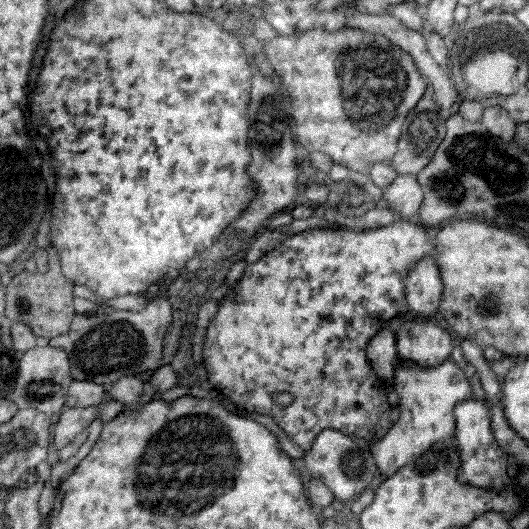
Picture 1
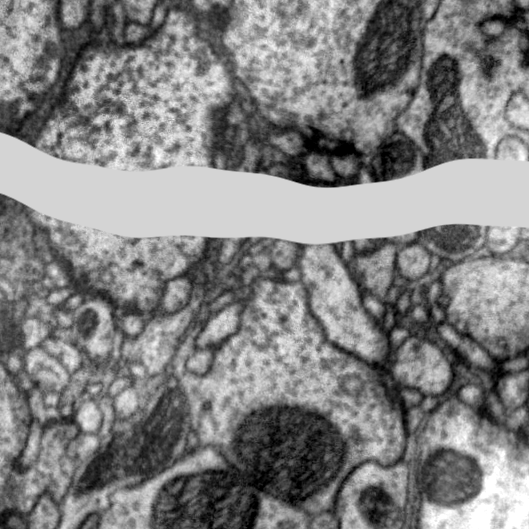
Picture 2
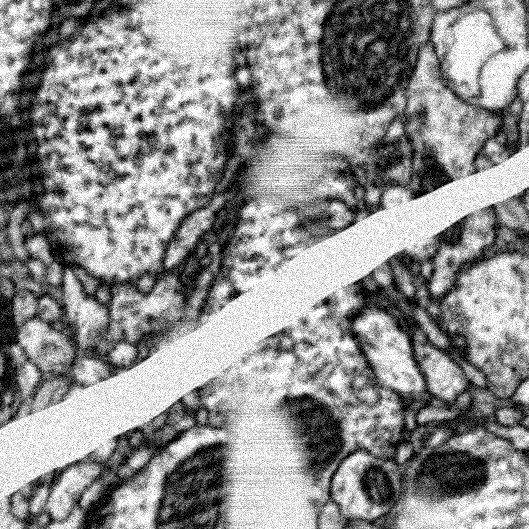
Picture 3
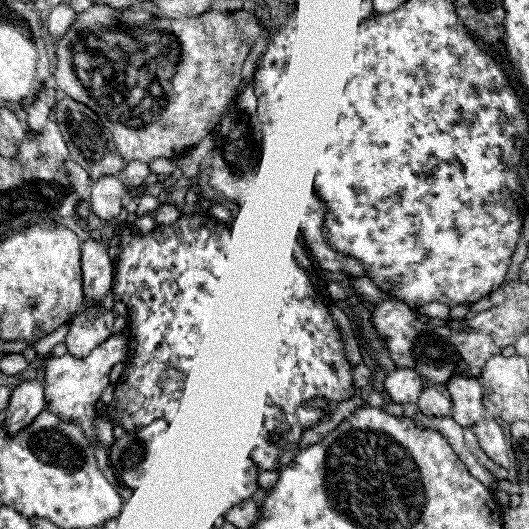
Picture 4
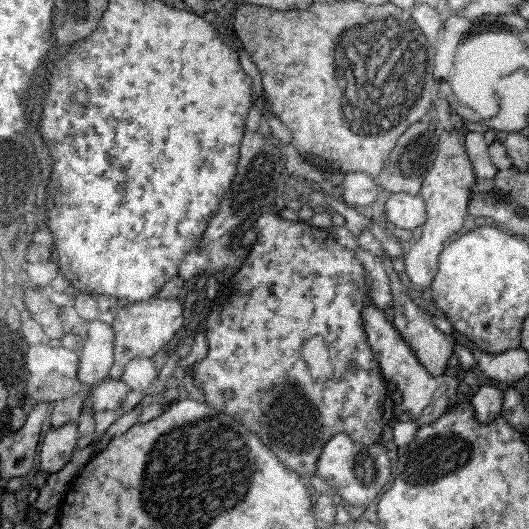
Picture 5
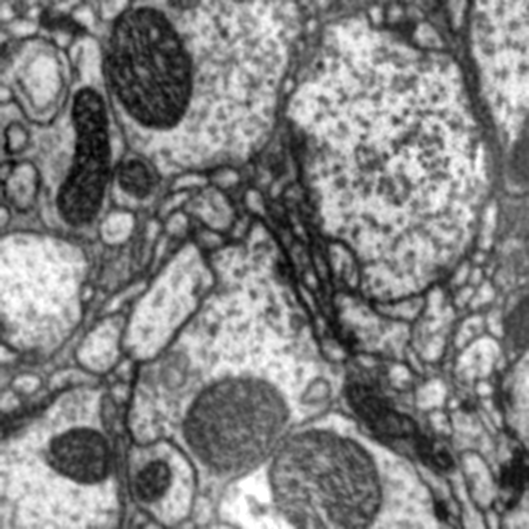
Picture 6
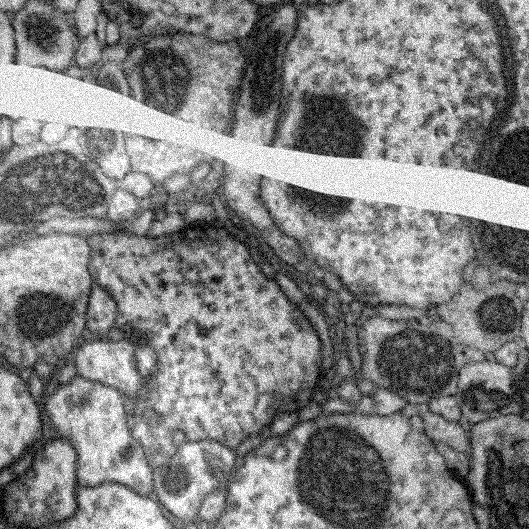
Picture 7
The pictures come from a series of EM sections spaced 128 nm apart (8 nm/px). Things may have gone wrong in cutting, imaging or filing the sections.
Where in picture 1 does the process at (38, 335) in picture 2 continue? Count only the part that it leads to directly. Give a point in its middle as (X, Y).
(21, 338)

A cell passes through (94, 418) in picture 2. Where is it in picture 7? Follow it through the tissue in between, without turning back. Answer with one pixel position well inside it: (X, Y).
(382, 401)

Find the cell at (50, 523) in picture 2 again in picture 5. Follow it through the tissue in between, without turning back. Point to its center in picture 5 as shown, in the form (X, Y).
(59, 444)

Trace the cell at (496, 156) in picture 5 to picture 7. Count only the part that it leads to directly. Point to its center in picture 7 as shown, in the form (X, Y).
(27, 130)

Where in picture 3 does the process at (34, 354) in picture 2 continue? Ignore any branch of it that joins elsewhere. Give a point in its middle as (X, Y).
(50, 350)

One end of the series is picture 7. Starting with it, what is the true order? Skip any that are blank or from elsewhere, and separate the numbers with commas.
7, 1, 4, 5, 3, 6, 2

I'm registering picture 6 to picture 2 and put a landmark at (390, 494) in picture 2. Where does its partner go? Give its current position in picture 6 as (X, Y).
(136, 474)

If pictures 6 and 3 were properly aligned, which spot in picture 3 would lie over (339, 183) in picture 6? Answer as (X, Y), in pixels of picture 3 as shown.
(180, 166)

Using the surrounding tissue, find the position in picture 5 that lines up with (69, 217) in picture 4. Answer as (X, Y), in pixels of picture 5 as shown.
(451, 220)

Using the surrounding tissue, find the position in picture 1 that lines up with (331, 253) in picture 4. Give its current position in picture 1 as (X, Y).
(216, 247)

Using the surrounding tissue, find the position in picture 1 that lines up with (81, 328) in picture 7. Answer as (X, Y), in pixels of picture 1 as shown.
(445, 318)

